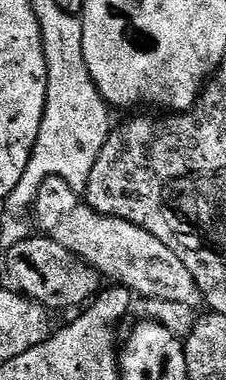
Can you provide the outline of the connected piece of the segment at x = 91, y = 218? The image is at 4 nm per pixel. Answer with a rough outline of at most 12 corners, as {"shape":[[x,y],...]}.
{"shape":[[42,186],[36,230],[134,296],[203,296],[159,237]]}

